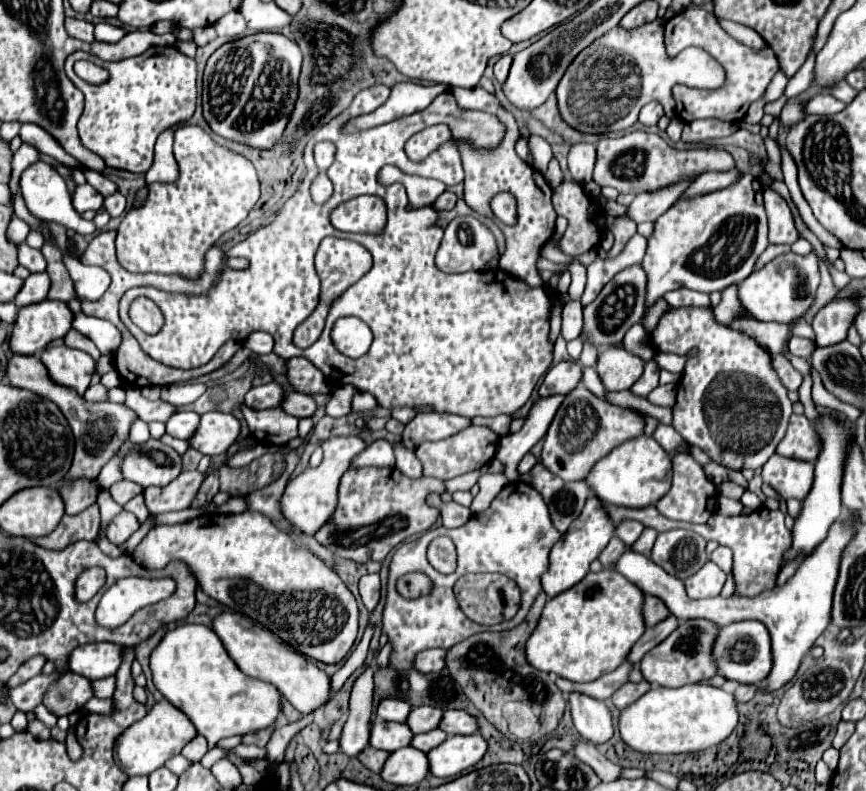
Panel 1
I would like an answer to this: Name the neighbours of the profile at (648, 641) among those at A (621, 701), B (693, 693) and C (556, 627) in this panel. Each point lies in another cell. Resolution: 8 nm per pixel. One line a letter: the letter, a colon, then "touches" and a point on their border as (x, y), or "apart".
A: apart
B: apart
C: touches (635, 642)

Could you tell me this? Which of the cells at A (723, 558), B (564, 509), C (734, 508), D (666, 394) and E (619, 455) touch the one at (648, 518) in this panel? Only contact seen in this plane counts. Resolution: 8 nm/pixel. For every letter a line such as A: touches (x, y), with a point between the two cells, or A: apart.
A: touches (731, 555)
B: apart
C: touches (727, 515)
D: apart
E: touches (641, 508)

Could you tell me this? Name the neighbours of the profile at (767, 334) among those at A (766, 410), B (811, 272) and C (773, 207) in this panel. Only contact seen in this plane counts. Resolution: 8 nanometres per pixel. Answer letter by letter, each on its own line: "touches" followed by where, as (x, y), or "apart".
A: touches (753, 337)
B: touches (770, 321)
C: apart

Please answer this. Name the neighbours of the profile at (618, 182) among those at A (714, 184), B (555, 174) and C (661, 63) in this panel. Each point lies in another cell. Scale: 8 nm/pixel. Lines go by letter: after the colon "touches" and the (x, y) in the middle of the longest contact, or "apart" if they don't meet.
A: touches (712, 171)
B: apart
C: touches (618, 133)

